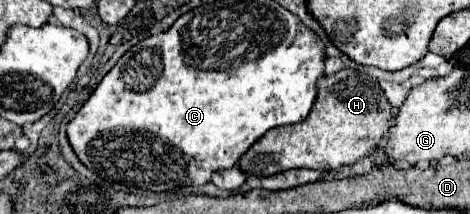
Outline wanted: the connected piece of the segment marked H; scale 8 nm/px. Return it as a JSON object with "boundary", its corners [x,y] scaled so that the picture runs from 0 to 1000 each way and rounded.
{"boundary":[[[732,318],[715,346],[677,374],[677,458],[660,551],[634,589],[591,589],[566,617],[511,738],[506,785],[528,822],[579,822],[621,785],[711,794],[732,766],[753,766],[804,692],[834,579],[834,495],[826,486],[804,383],[779,374],[770,336]]]}

